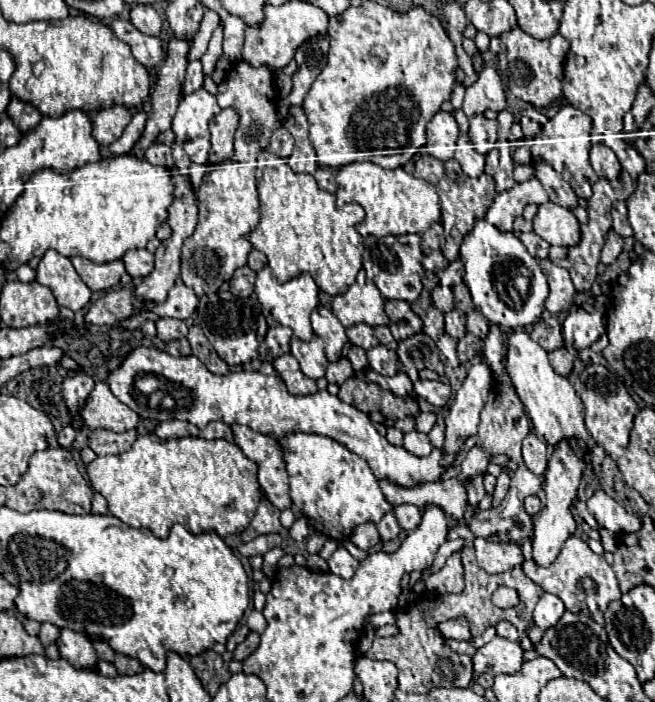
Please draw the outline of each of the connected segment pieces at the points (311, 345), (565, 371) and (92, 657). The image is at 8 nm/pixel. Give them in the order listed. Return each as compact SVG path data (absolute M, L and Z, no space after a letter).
M297 337L291 341L291 353L299 361L301 371L309 379L319 379L325 375L325 369L329 365L325 357L325 341L321 337L313 337L311 341L299 341Z
M557 349L549 353L549 361L553 365L553 371L561 373L561 377L567 377L573 369L573 355L567 353L567 349Z
M63 629L57 647L61 657L67 659L75 669L97 669L99 657L87 635L75 633L71 629Z

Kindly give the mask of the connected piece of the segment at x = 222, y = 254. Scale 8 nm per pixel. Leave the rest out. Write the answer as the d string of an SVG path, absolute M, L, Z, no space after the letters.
M239 61L217 87L219 107L235 109L239 115L239 127L235 133L233 161L219 163L215 171L203 177L203 185L197 193L199 221L193 235L189 235L181 247L181 279L197 293L197 297L215 293L233 277L235 269L247 265L247 255L253 249L245 237L259 221L259 197L255 187L257 153L269 147L273 131L281 127L275 101L271 99L277 99L273 71L265 69L265 65L253 67L247 61Z

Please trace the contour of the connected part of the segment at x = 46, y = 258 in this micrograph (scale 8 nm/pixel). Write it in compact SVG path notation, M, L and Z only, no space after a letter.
M49 249L39 261L35 279L41 285L47 285L57 303L69 307L71 311L79 311L89 303L91 289L81 281L73 263L53 249Z

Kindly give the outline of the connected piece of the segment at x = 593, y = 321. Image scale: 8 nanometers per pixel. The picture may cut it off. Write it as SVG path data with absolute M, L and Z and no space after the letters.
M575 307L569 311L571 323L567 323L567 318L562 323L562 335L565 344L572 344L577 351L587 349L593 341L597 341L605 333L605 313L595 309L593 313L583 311L581 307Z

